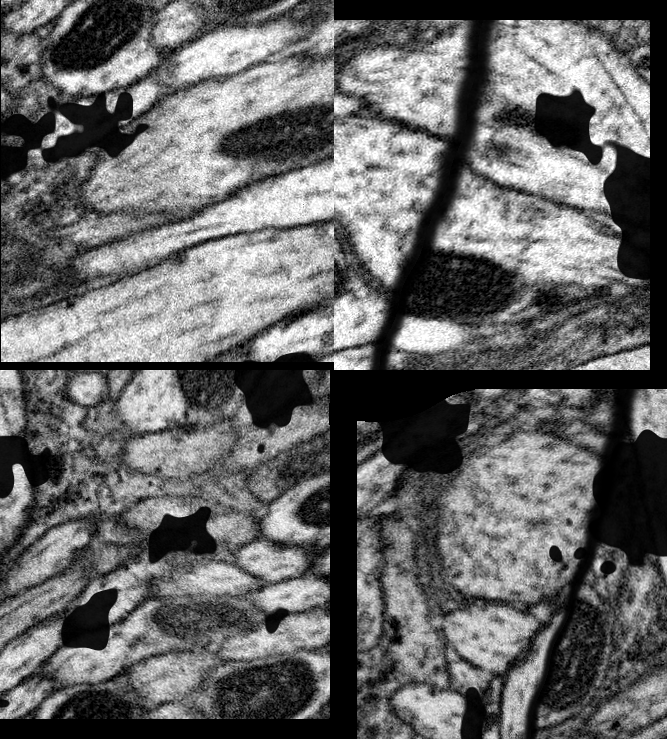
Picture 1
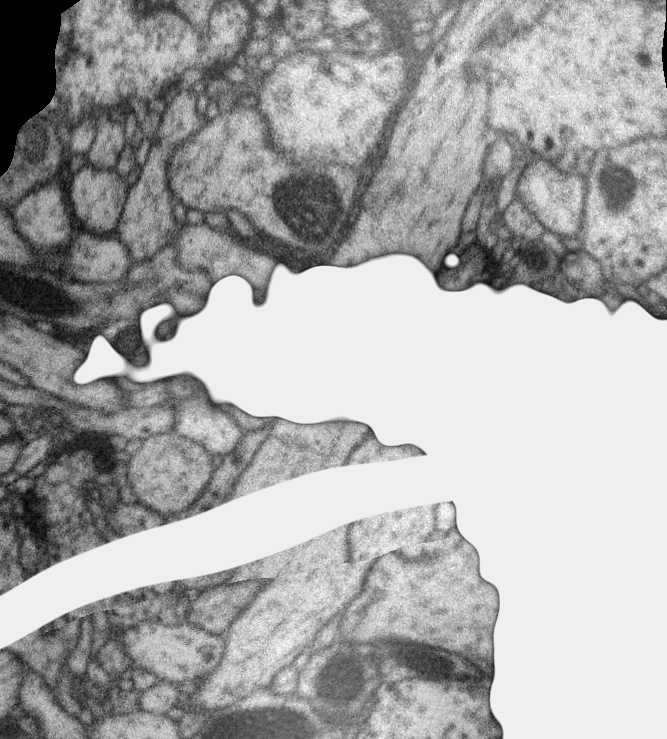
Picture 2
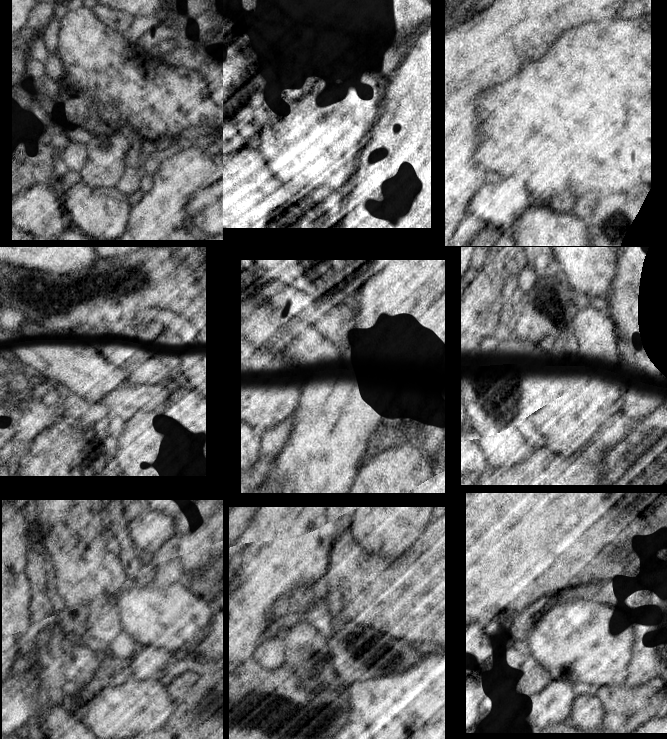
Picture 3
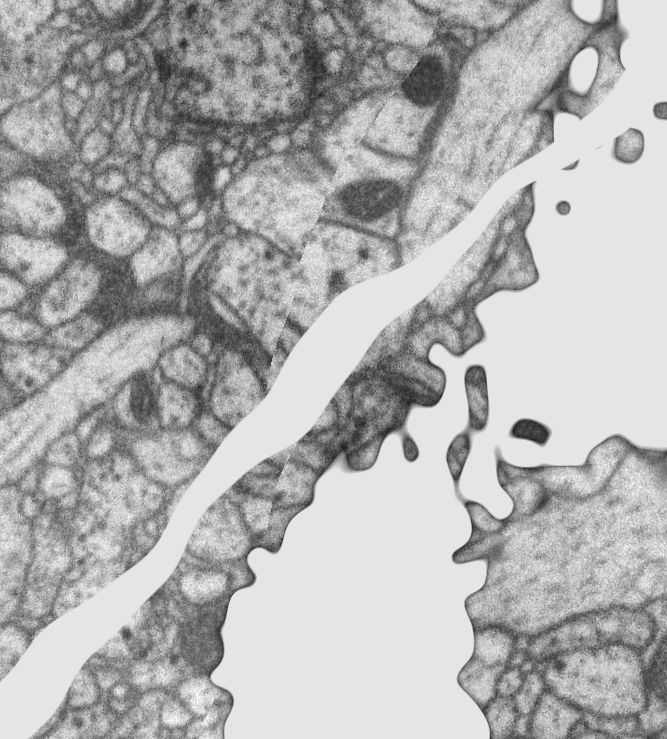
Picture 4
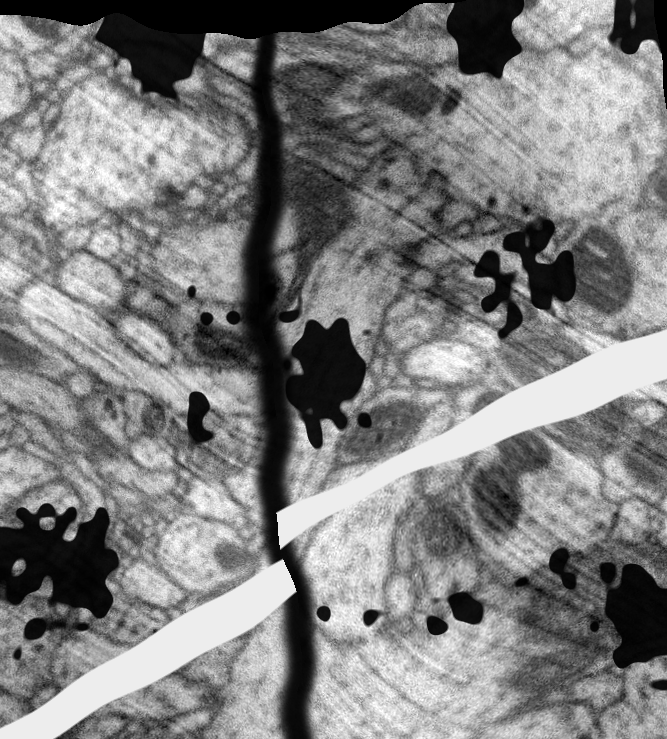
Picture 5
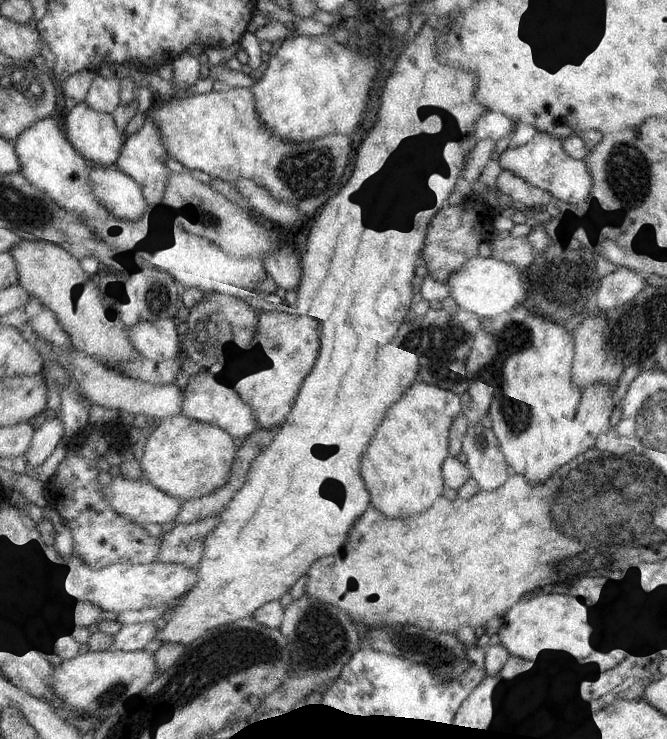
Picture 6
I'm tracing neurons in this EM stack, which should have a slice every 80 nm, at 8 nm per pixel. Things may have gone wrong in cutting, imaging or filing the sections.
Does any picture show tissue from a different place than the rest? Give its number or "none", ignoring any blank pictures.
1

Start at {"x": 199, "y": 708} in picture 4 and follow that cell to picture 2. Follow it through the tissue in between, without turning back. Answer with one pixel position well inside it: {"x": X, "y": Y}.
{"x": 184, "y": 652}

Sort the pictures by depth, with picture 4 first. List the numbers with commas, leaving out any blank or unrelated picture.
4, 3, 2, 6, 5

